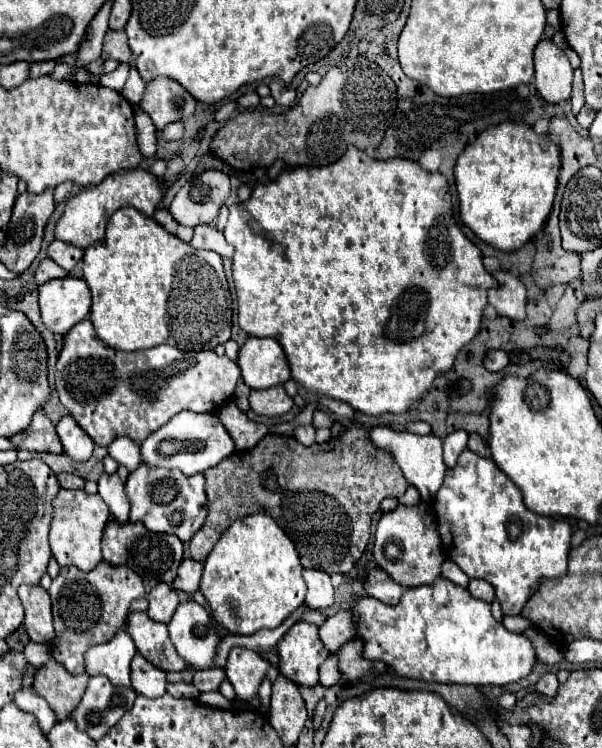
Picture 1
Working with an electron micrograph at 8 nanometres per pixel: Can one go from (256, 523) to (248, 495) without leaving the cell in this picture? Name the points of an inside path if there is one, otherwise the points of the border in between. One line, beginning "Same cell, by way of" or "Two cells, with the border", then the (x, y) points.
Two cells, with the border (210, 552), (220, 539), (220, 536), (236, 520), (264, 511), (274, 518), (280, 528), (284, 529), (284, 532), (296, 545), (296, 550), (300, 557)

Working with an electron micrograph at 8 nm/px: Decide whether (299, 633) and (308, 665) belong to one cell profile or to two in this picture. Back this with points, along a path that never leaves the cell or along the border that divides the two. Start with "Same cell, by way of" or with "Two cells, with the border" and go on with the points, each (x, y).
Same cell, by way of (298, 651)

